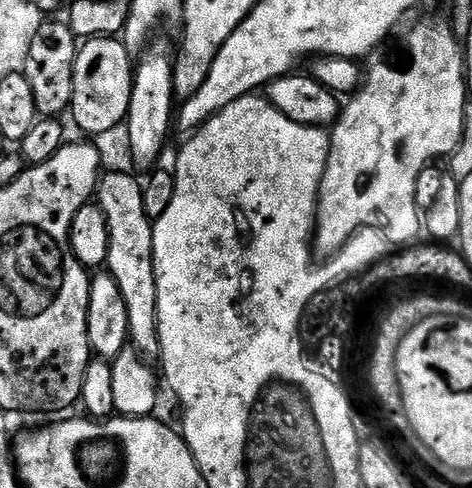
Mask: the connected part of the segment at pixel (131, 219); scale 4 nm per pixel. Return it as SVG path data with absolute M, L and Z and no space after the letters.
M122 170L103 173L98 180L96 204L106 216L108 224L108 256L105 269L120 284L120 294L128 308L129 345L137 350L143 358L154 360L161 355L160 336L158 335L158 301L156 300L156 272L154 271L154 223L144 212L143 183L137 182L130 174Z

